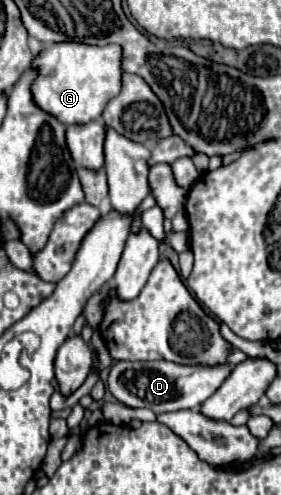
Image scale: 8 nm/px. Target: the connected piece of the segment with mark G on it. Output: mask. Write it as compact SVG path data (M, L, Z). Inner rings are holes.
M75 41L51 43L41 47L33 65L39 67L39 77L31 87L35 103L65 125L99 119L107 101L123 89L123 49L119 45L95 47Z

